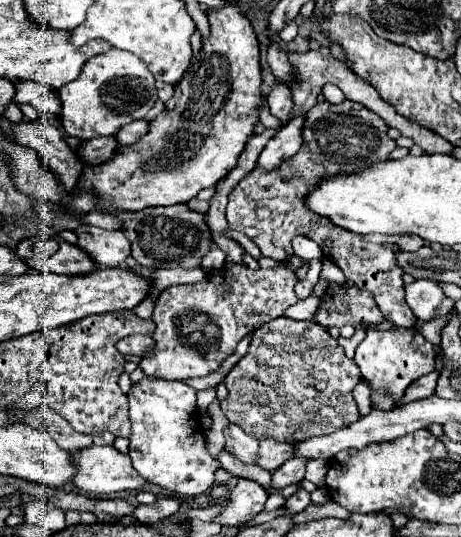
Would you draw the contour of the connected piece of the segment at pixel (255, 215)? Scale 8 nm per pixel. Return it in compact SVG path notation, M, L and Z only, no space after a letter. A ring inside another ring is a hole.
M343 101L339 105L317 103L305 113L301 139L301 149L291 159L283 161L269 173L263 173L261 167L255 167L235 185L225 209L229 227L245 233L261 249L261 255L275 261L285 261L291 257L293 237L311 237L321 247L323 257L333 261L349 281L353 281L359 289L367 289L373 293L387 321L397 327L413 327L417 319L405 303L401 281L403 271L395 261L395 251L383 245L365 243L361 235L339 229L329 219L319 217L303 207L305 195L317 187L321 177L341 173L349 175L367 169L367 165L373 165L377 161L385 161L397 147L395 141L387 137L387 123L379 115L353 101Z

